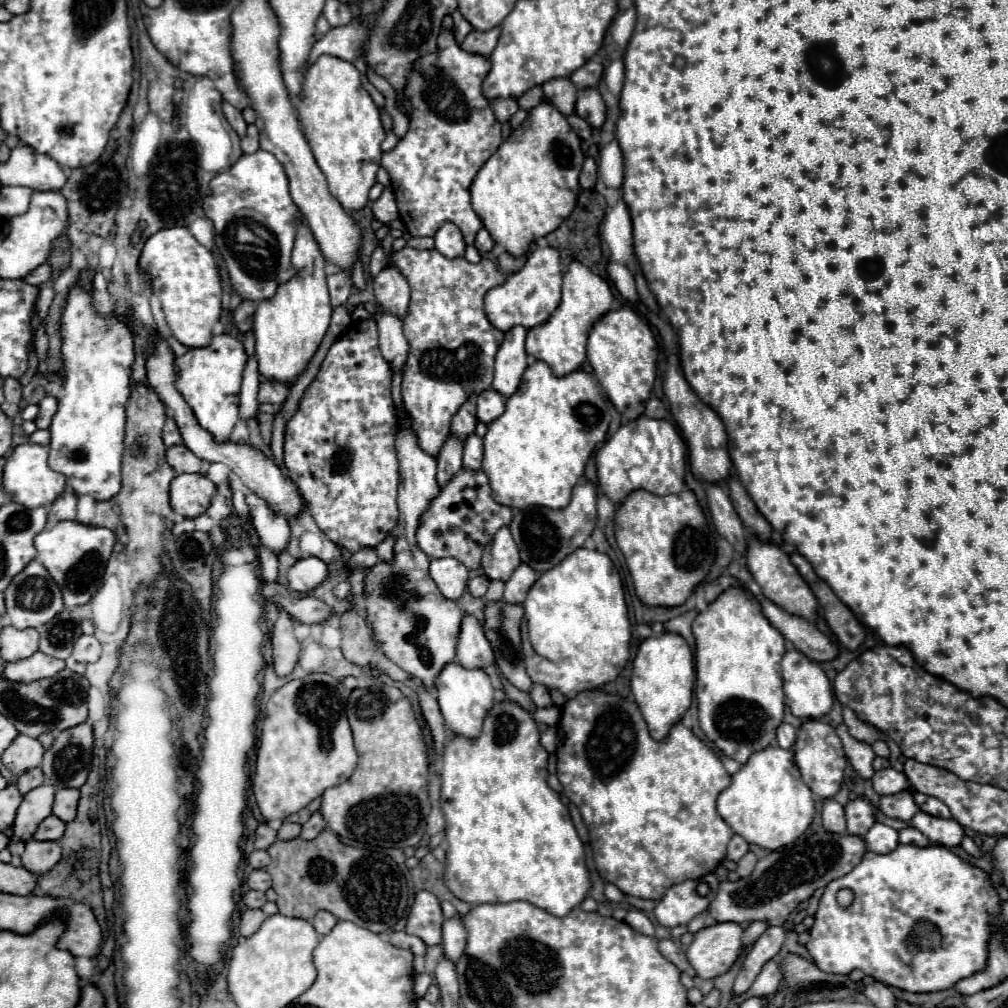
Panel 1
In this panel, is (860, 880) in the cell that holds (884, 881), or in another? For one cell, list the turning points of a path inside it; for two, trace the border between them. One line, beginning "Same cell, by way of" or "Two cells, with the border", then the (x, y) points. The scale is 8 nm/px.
Same cell, by way of (872, 889)

